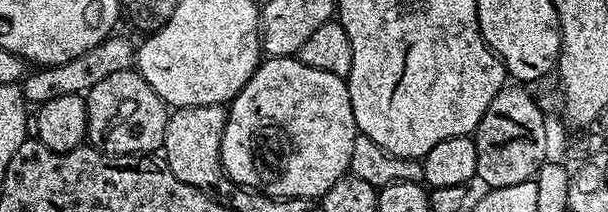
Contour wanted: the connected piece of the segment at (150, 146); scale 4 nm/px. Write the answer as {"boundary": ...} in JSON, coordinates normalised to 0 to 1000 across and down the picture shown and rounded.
{"boundary":[[[220,321],[192,335],[166,373],[160,410],[141,439],[140,472],[141,660],[163,717],[184,731],[248,731],[266,708],[275,660],[278,500]]]}

